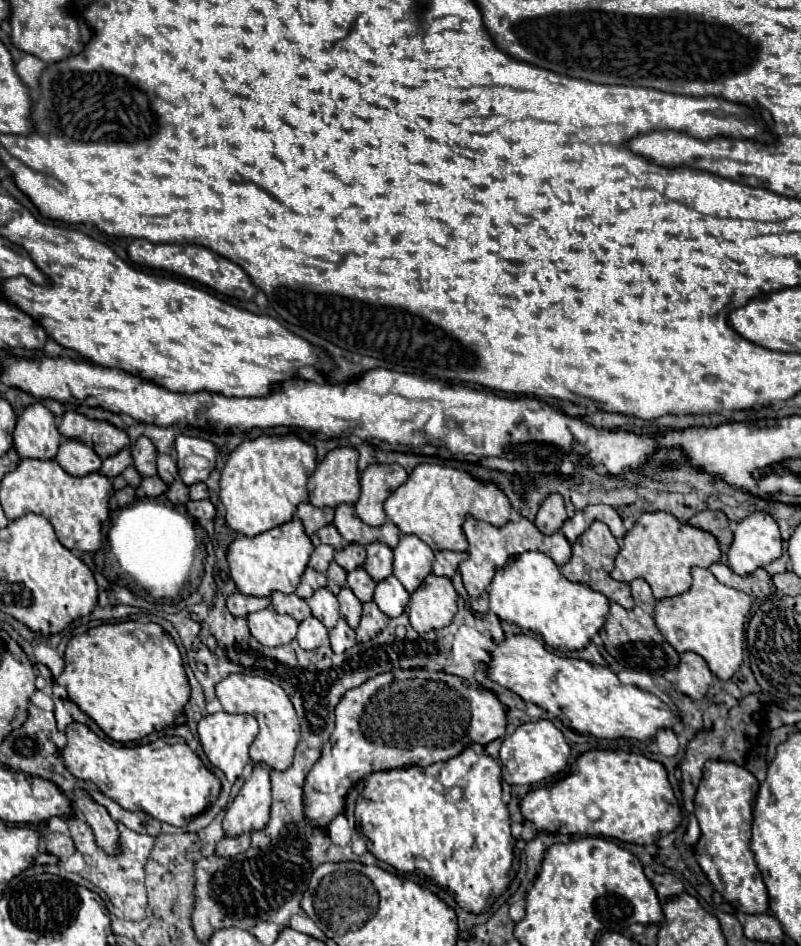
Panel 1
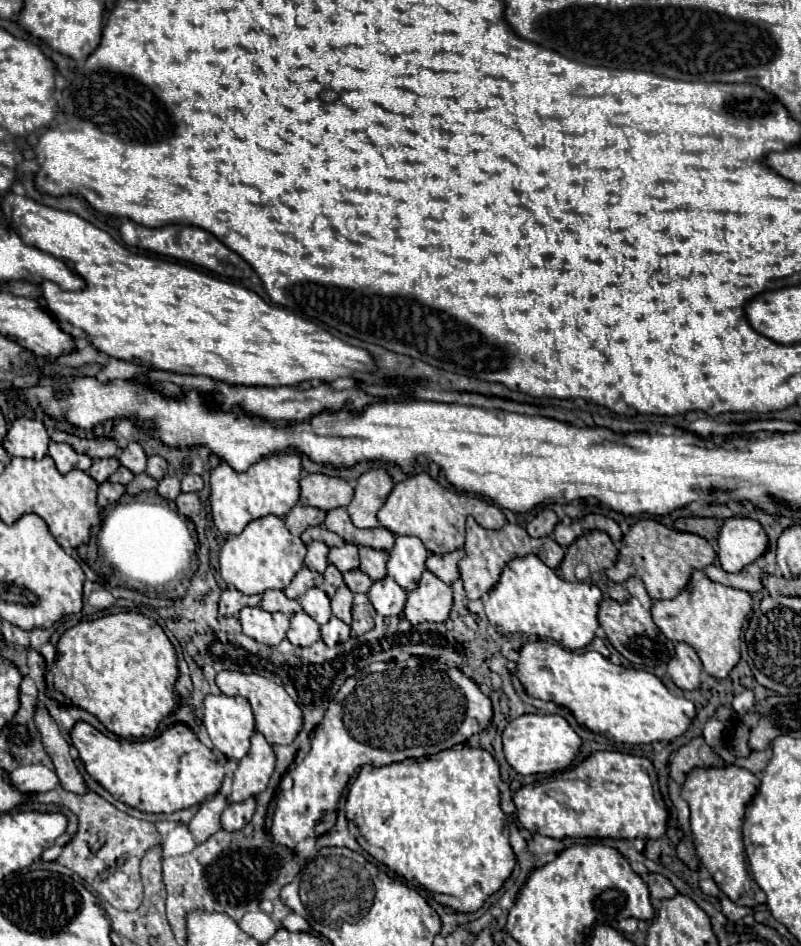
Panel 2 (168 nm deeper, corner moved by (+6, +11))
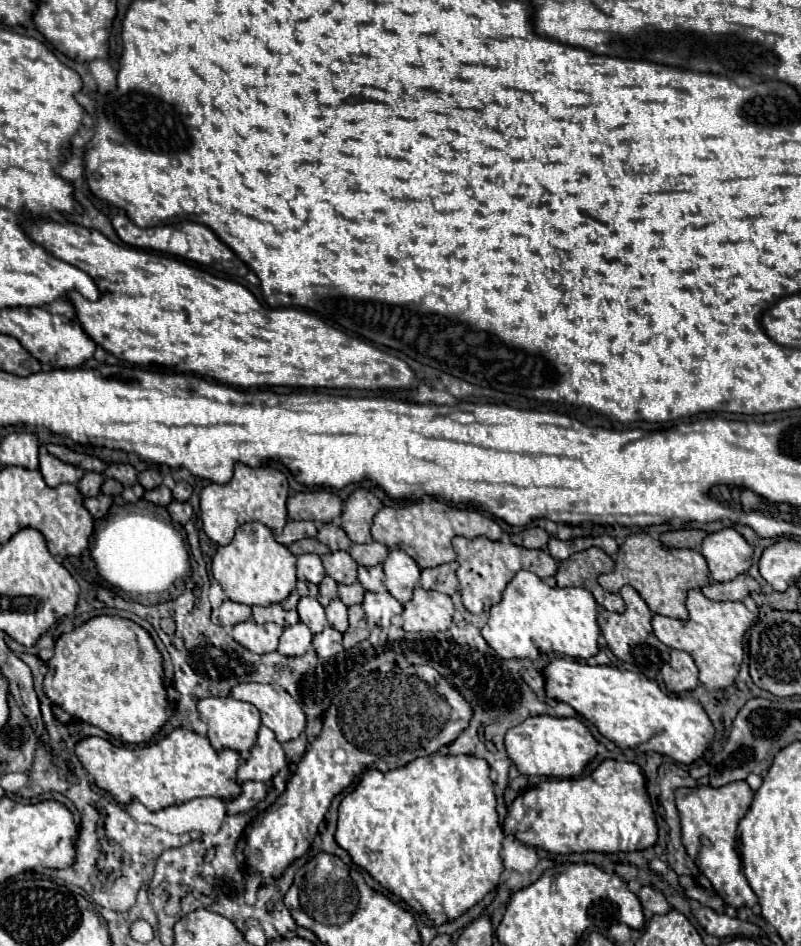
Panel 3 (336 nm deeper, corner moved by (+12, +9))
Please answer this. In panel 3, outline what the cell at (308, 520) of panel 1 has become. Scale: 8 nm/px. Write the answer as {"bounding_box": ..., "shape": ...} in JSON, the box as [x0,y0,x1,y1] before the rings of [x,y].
{"bounding_box":[276,520,318,546],"shape":[[[288,520],[284,526],[284,532],[278,534],[276,540],[284,546],[290,546],[292,542],[302,540],[302,538],[314,538],[316,532],[318,532],[318,528],[310,520]]]}

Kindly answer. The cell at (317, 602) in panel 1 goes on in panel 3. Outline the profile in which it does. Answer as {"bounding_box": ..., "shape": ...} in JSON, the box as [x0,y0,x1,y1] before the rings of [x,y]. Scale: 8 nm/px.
{"bounding_box":[298,596,328,634],"shape":[[[310,596],[300,598],[298,614],[300,614],[300,620],[306,622],[306,626],[310,626],[310,630],[314,634],[318,634],[328,624],[324,608],[322,608],[322,604],[316,598],[310,598]]]}

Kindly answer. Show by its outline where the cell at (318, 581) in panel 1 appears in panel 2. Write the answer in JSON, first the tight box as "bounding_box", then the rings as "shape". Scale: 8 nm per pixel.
{"bounding_box":[284,566,322,598],"shape":[[[306,566],[294,576],[294,580],[292,580],[292,584],[284,590],[284,594],[288,596],[288,598],[298,598],[298,596],[302,596],[308,588],[312,588],[312,586],[322,586],[322,576],[318,574],[318,572],[314,572],[314,570],[308,570]]]}

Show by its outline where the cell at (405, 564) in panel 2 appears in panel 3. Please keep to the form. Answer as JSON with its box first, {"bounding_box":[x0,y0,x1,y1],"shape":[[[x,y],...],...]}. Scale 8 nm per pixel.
{"bounding_box":[384,548,420,604],"shape":[[[396,548],[388,552],[388,558],[384,562],[384,586],[388,592],[402,604],[410,600],[412,590],[416,588],[420,580],[420,568],[412,556],[408,556],[404,550]]]}

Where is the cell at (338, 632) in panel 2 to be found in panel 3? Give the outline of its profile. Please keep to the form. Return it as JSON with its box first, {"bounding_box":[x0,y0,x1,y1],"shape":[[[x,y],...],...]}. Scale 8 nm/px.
{"bounding_box":[312,626,344,658],"shape":[[[324,626],[324,630],[320,634],[314,634],[312,646],[320,658],[330,658],[330,656],[338,654],[340,650],[344,650],[342,648],[342,634],[338,630],[334,630],[332,626]]]}

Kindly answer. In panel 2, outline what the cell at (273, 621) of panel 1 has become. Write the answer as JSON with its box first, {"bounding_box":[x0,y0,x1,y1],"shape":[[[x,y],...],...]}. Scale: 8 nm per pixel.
{"bounding_box":[238,608,288,646],"shape":[[[242,608],[238,618],[240,618],[244,634],[254,638],[256,642],[276,646],[286,638],[288,616],[280,612],[270,614],[262,608]]]}

